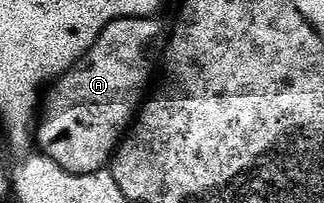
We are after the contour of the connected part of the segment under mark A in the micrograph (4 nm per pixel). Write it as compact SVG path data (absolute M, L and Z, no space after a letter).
M159 18L114 20L112 24L105 26L94 46L65 75L50 85L41 104L41 115L37 120L38 151L53 162L57 162L57 166L61 166L69 174L84 176L104 171L110 165L116 148L127 135L144 103L151 71L154 68L156 71L164 44L165 28L163 32L163 24Z

